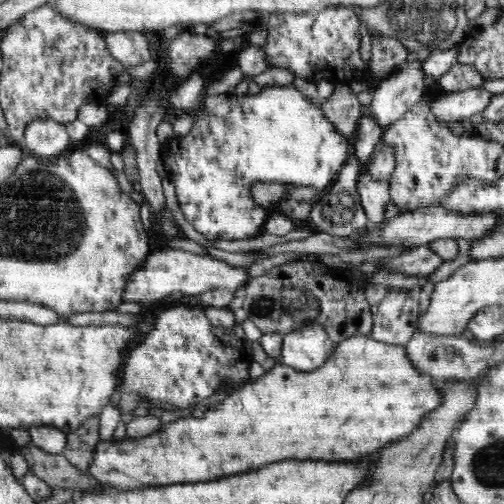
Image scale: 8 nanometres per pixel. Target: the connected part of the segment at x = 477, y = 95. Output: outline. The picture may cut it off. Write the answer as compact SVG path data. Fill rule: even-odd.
M484 87L470 88L444 94L433 105L433 114L439 118L439 122L459 122L471 118L474 114L482 113L492 100L492 94Z

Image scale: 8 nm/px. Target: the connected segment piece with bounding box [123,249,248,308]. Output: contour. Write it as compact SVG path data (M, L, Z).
M164 249L147 256L146 262L130 274L127 280L126 294L123 302L139 302L142 307L150 308L162 299L172 296L172 292L181 292L185 298L196 299L206 290L228 289L234 291L244 280L246 272L242 268L232 268L226 262L208 255L198 256L180 249Z

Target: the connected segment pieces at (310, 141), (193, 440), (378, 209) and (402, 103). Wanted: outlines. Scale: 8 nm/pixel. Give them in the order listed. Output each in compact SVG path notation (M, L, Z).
M292 84L264 87L256 96L242 98L234 98L229 93L206 95L202 105L202 110L195 114L196 120L190 133L162 143L159 159L174 184L185 219L209 241L246 240L263 231L269 215L263 206L254 201L250 193L252 184L282 183L327 189L347 164L352 150L353 140L342 137L334 124L322 115L320 106L310 104Z
M356 335L350 339L340 341L334 346L331 355L322 366L315 368L314 371L300 372L288 365L273 364L264 376L256 378L243 388L240 387L231 396L228 396L218 405L211 406L203 413L195 413L191 417L176 419L162 426L156 431L156 434L139 439L130 439L124 437L119 441L110 439L107 441L98 441L92 460L89 464L89 472L96 480L112 489L120 491L132 491L134 489L145 489L146 487L168 487L186 483L210 483L218 479L226 479L226 476L238 474L238 472L248 472L262 468L272 462L282 462L282 460L322 460L322 461L355 461L369 455L376 454L379 448L398 442L400 439L407 438L408 435L416 432L422 424L422 420L438 410L443 404L444 396L442 392L434 388L435 378L426 371L420 371L408 355L406 345L388 344L377 341L370 335Z
M362 172L356 184L360 203L362 203L370 225L382 223L384 218L388 217L389 180L390 178L376 181L372 176Z
M418 59L406 60L402 70L380 80L372 90L374 96L365 109L370 108L370 117L376 120L383 134L394 120L404 117L425 96L426 76L421 69L421 62Z

